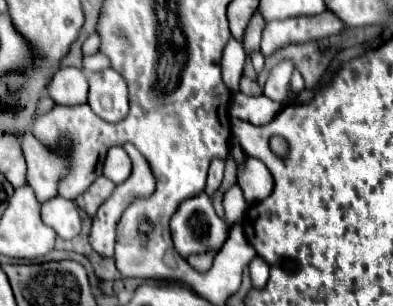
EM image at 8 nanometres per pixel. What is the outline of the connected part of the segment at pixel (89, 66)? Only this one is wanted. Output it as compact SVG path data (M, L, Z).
M96 52L94 56L88 56L88 58L84 58L84 72L102 72L102 70L106 70L110 66L110 60L108 58L104 58L104 54L100 54L100 52Z

